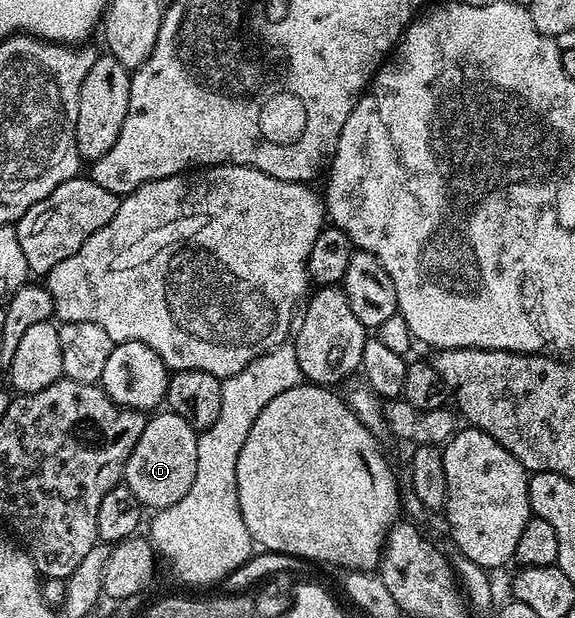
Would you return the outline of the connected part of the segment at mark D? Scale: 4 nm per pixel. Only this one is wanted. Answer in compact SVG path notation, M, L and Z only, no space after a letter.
M161 411L153 414L158 416L150 415L146 419L143 434L139 434L139 442L135 442L135 450L131 450L125 463L123 477L131 494L135 494L135 498L139 498L139 502L149 510L175 506L175 502L191 490L191 482L195 482L198 429L183 422L179 414Z

